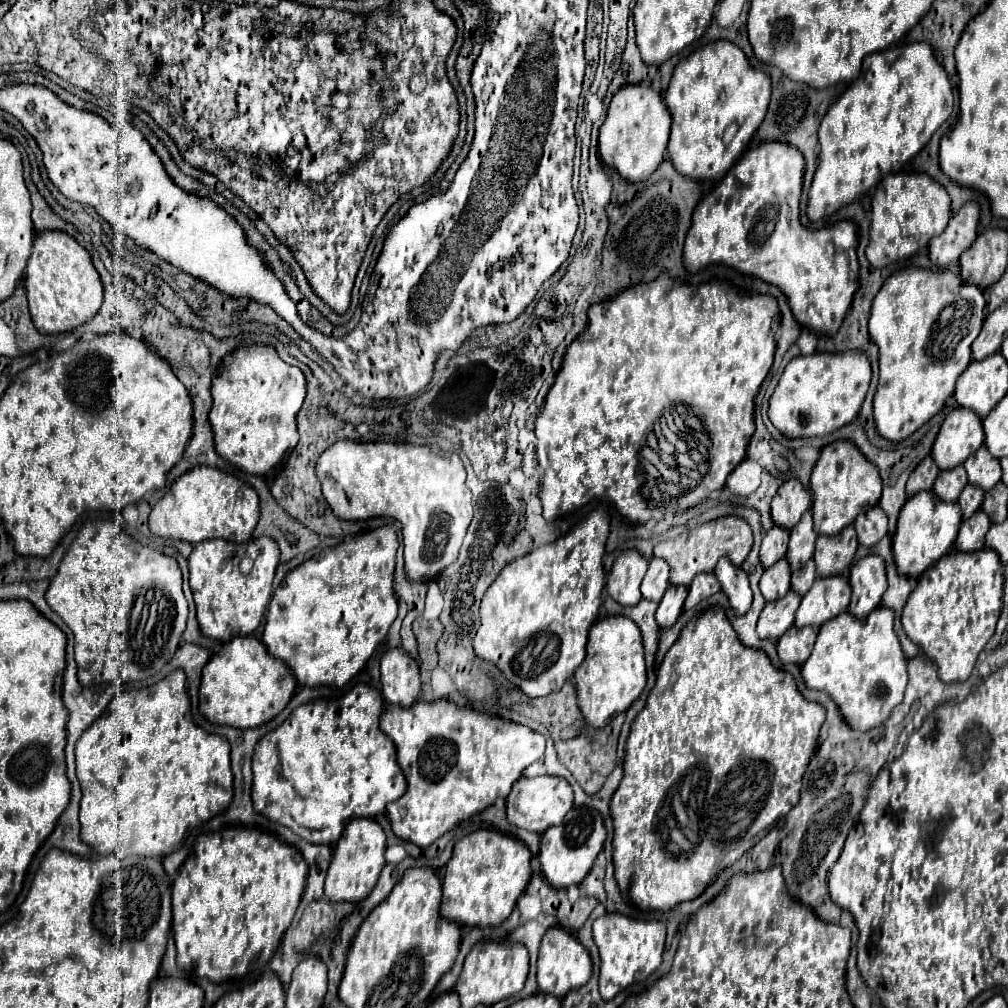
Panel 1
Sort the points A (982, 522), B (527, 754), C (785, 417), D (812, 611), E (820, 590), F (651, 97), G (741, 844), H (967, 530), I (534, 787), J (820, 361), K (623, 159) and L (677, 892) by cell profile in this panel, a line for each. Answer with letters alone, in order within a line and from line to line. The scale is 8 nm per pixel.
A H
B
C J
D E
F K
G L
I

